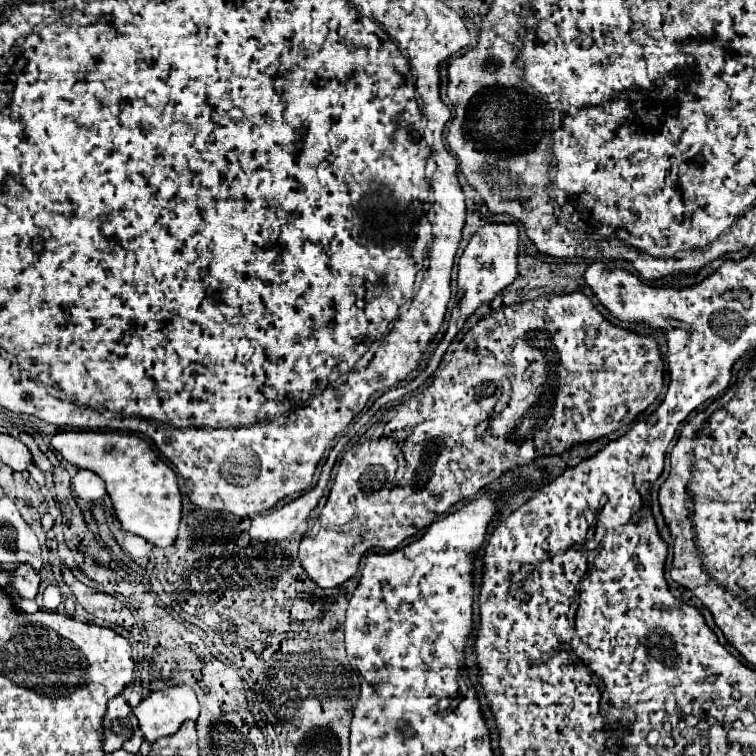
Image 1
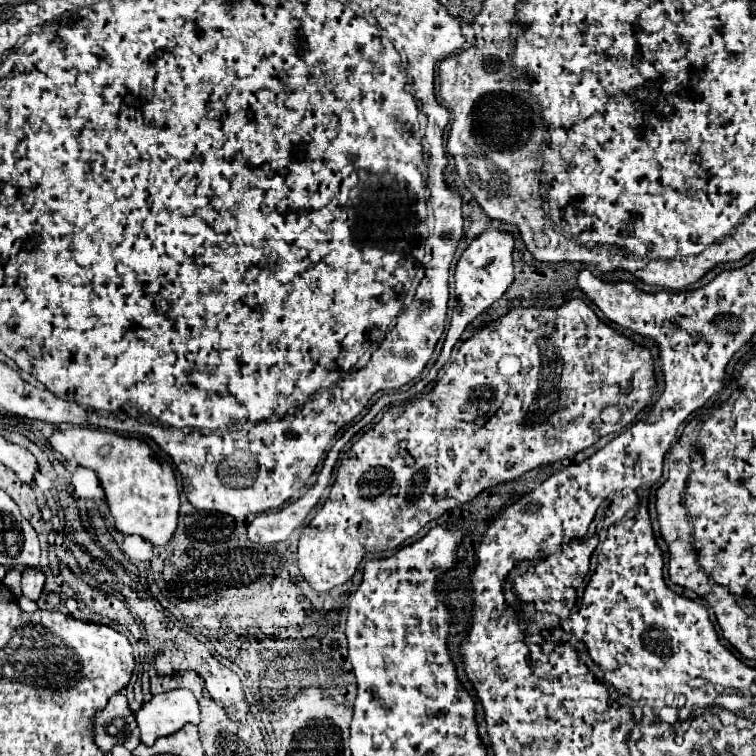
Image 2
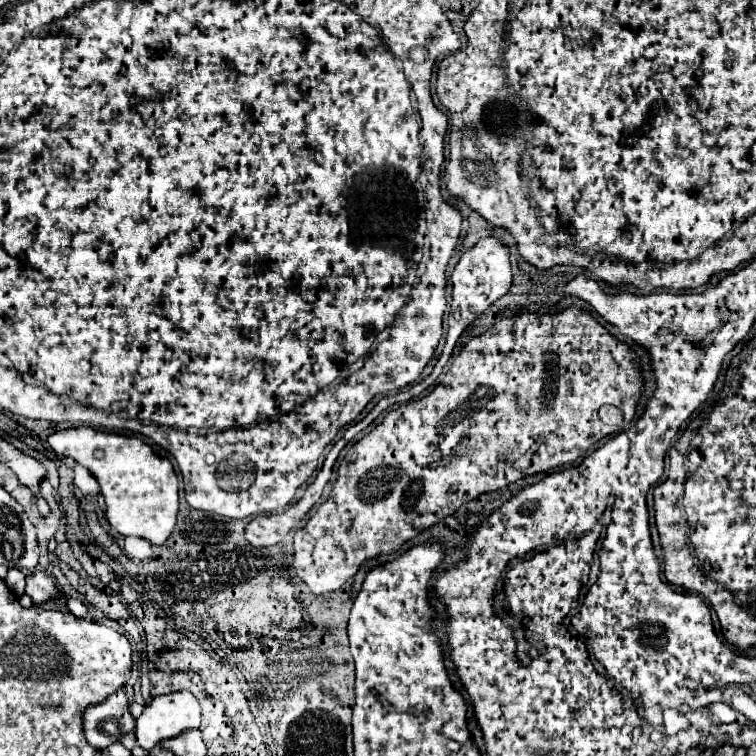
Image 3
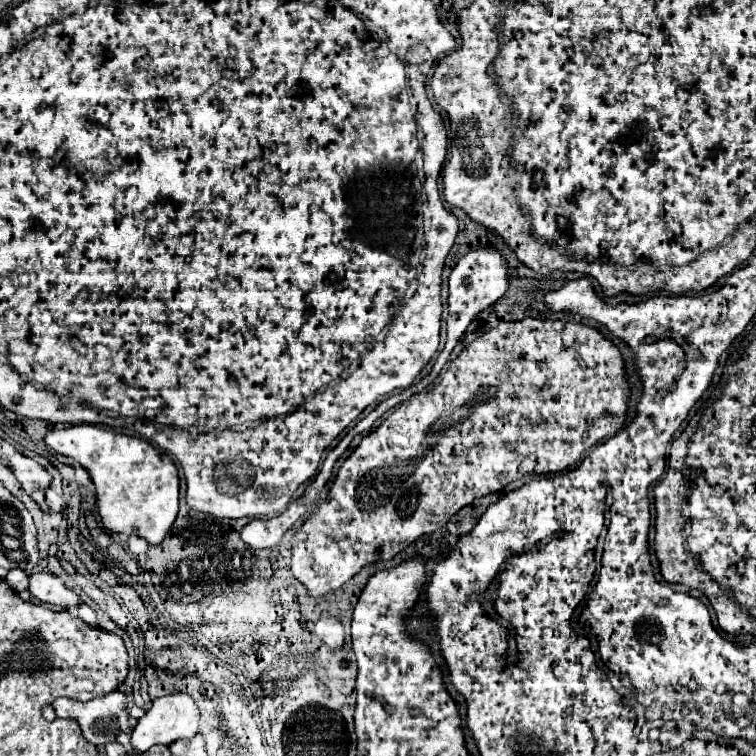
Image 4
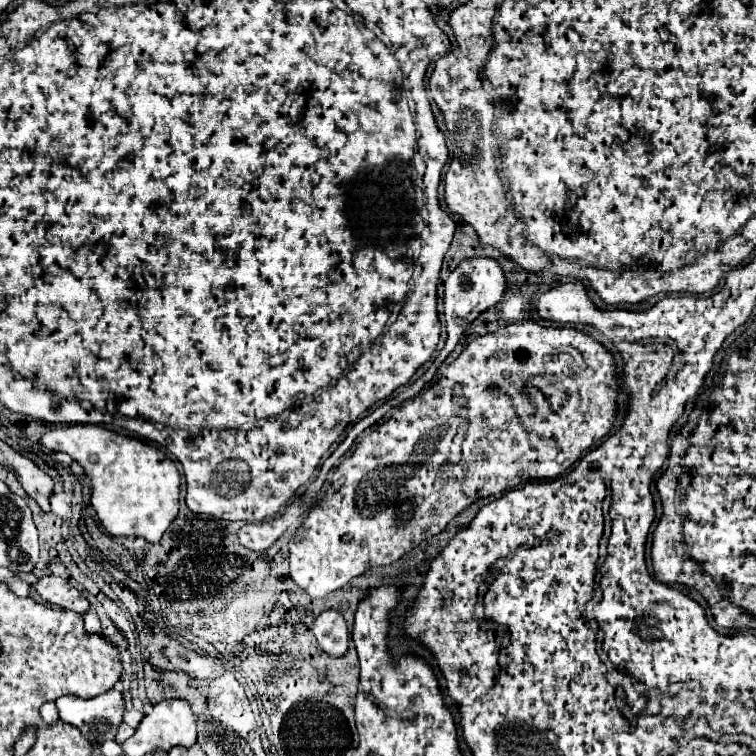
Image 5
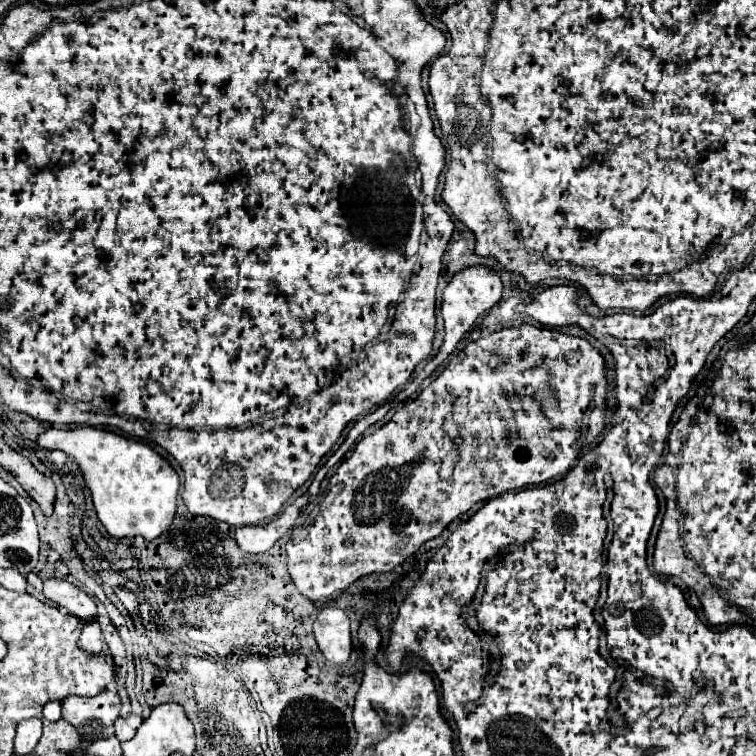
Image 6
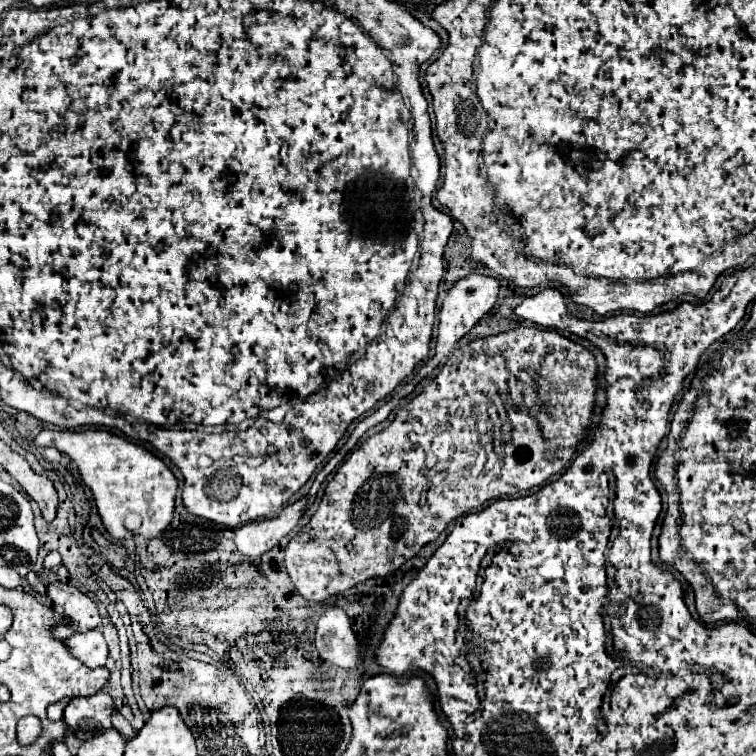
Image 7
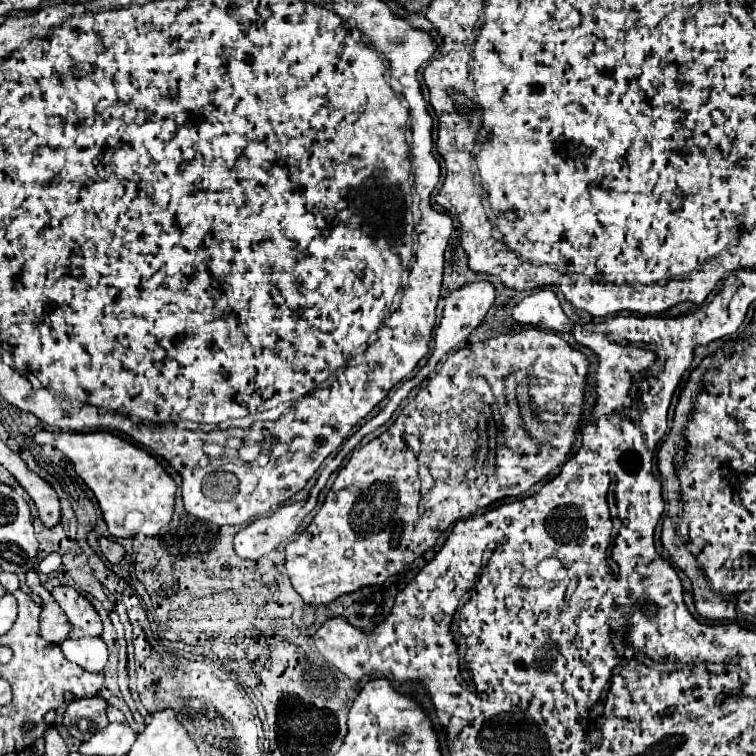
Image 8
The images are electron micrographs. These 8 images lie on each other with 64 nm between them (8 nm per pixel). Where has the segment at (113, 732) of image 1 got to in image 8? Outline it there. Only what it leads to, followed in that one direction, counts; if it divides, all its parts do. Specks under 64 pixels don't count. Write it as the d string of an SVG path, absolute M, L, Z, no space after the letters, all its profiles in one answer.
M98 696L76 698L66 706L62 724L70 736L84 742L92 734L96 734L96 730L102 730L108 726L106 706L108 706L108 702L104 698L98 698Z

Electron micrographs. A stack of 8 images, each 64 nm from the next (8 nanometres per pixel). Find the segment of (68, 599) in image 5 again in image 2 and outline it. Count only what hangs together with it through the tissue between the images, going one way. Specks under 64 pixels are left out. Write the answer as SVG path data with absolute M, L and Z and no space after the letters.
M30 568L30 570L24 570L22 574L22 594L30 600L40 600L42 592L44 592L44 582L46 582L46 576L42 570L38 568Z

